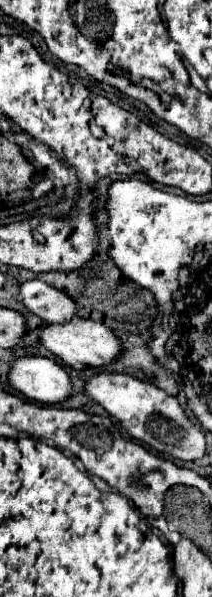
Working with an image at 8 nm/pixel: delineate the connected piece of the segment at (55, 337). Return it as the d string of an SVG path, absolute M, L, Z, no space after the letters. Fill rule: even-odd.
M76 317L74 321L66 325L42 327L42 345L54 355L58 355L68 367L78 369L78 371L88 369L88 367L104 367L122 355L122 343L114 335L114 331L110 331L102 323L82 319L82 317Z

